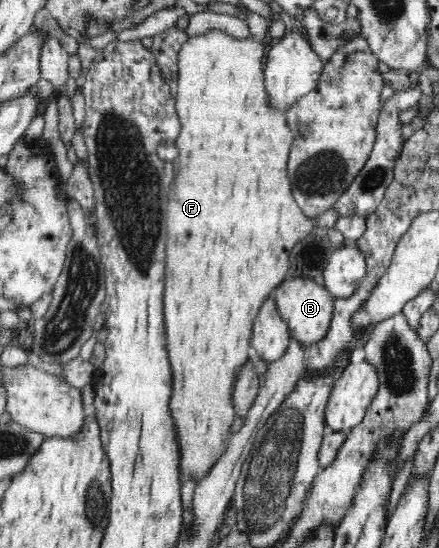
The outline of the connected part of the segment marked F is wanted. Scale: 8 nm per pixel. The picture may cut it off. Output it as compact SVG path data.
M213 28L202 34L189 36L181 46L178 53L179 74L177 96L174 99L176 114L178 115L181 129L176 137L178 156L172 161L175 177L168 197L166 207L166 269L164 284L164 323L167 343L167 353L171 364L173 387L170 400L170 409L175 422L177 442L179 442L179 475L185 479L194 477L200 482L206 473L209 473L212 464L225 451L228 437L231 435L229 428L236 416L233 410L233 384L236 371L240 365L252 356L251 339L253 337L253 323L259 314L263 303L270 297L271 291L281 285L285 276L291 272L290 262L293 249L301 240L315 229L313 218L307 217L292 196L290 179L288 176L288 159L295 132L287 124L287 116L283 110L275 109L269 104L269 94L265 90L264 70L262 69L263 57L266 56L265 46L262 42L248 38L235 38L225 32Z

